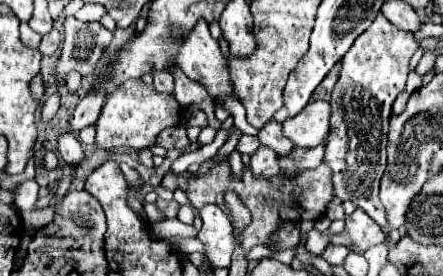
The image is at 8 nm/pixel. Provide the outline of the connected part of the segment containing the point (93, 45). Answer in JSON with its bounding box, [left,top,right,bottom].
[57,16,113,82]

